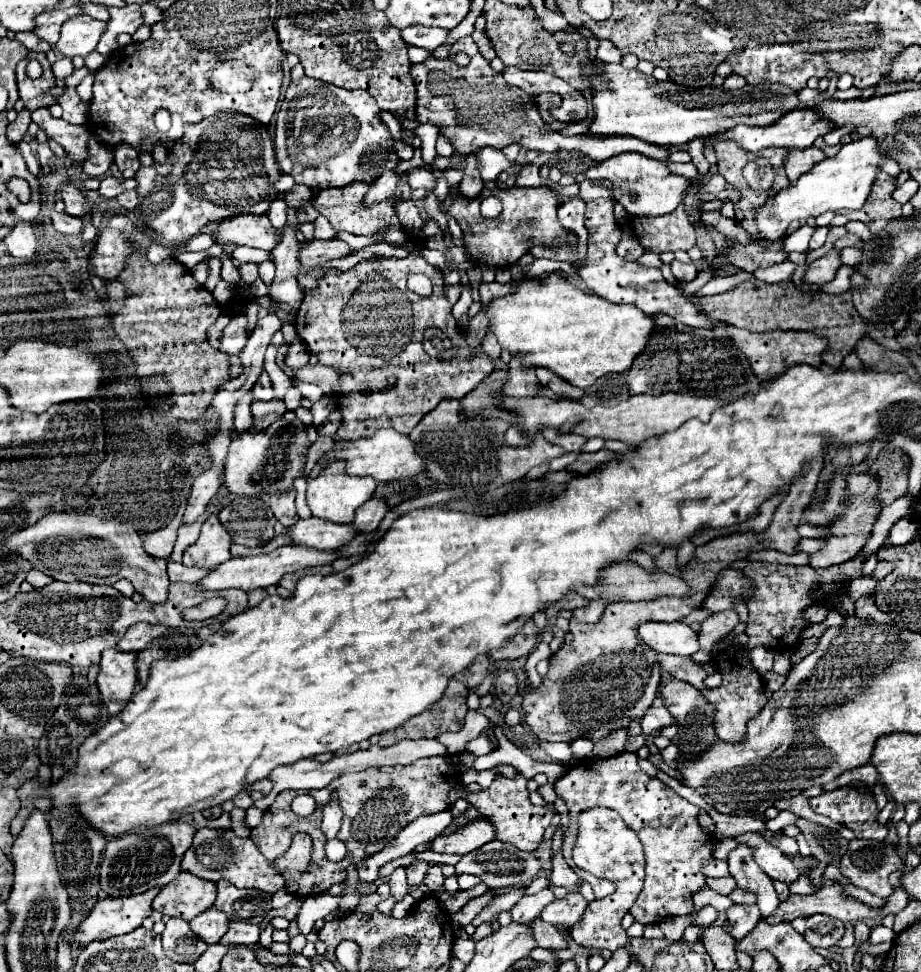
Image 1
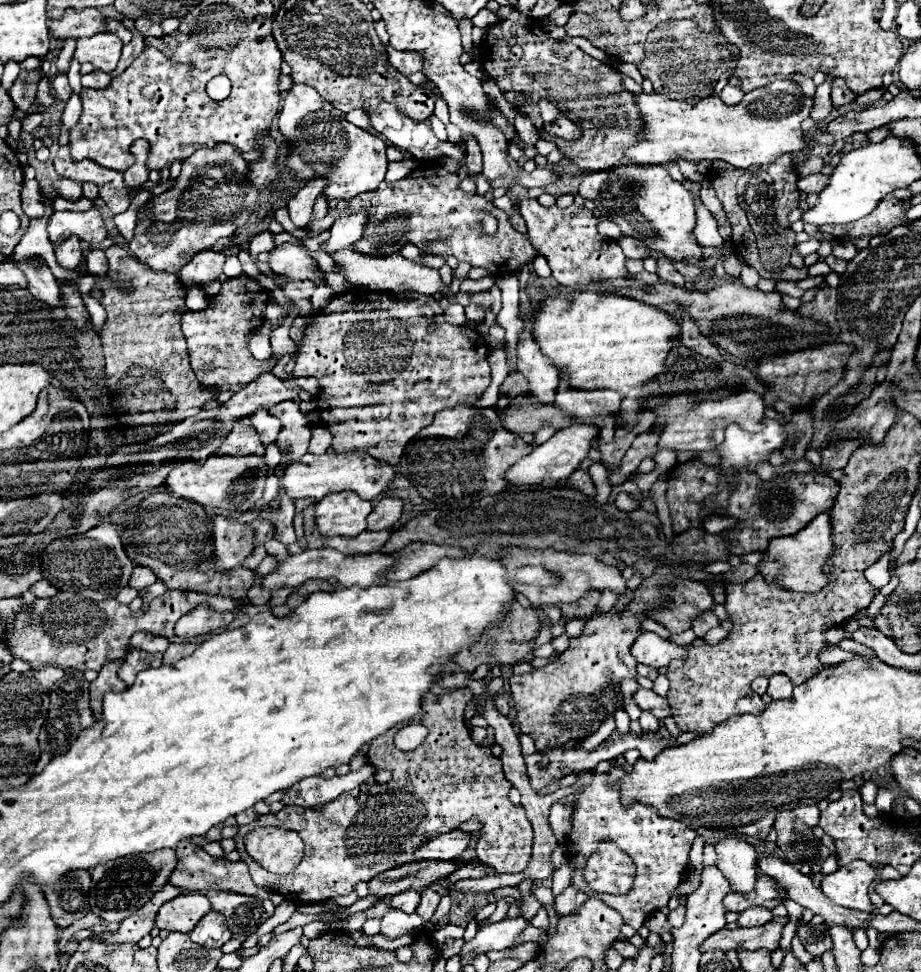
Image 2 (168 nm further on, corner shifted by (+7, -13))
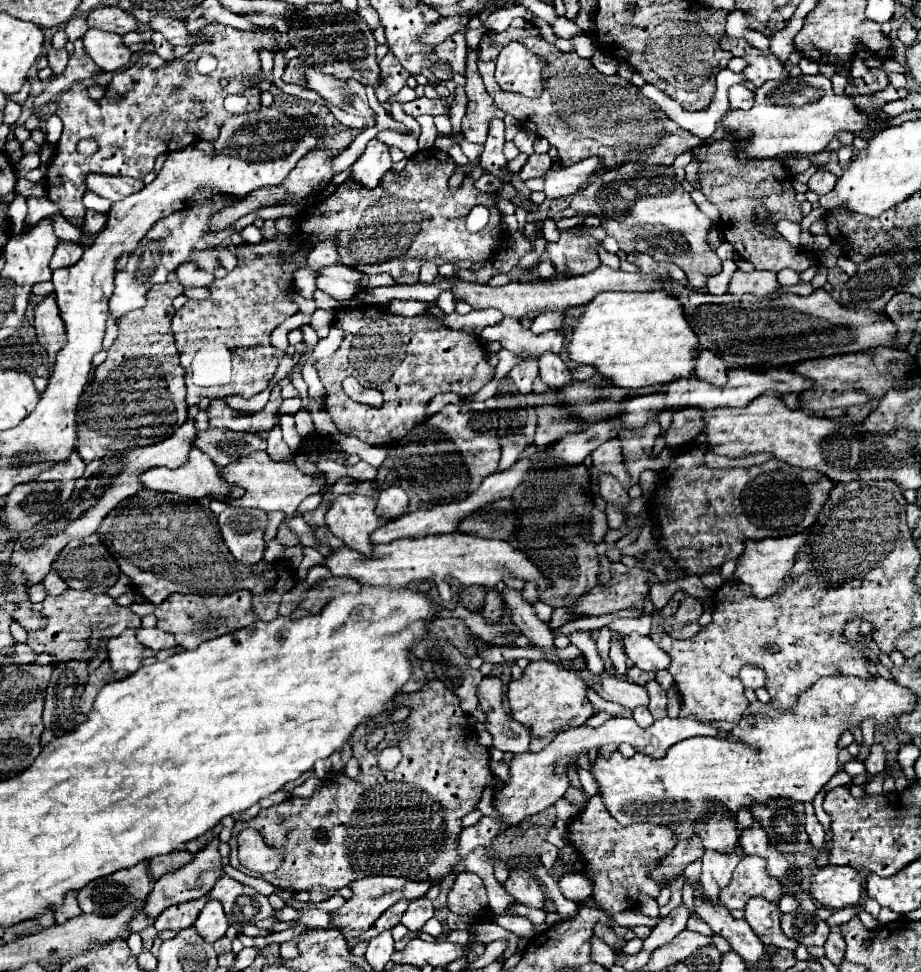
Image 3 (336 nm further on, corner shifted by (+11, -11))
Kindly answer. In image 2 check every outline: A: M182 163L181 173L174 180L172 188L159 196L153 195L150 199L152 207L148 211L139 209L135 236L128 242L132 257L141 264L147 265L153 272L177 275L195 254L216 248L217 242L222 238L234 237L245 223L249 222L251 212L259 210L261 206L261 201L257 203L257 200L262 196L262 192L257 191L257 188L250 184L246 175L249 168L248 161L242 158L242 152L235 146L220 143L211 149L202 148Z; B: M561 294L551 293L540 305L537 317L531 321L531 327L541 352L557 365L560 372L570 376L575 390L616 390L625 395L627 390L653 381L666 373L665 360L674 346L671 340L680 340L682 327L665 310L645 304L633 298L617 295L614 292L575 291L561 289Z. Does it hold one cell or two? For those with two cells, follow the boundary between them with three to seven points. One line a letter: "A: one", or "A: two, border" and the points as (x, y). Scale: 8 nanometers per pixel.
A: one
B: one

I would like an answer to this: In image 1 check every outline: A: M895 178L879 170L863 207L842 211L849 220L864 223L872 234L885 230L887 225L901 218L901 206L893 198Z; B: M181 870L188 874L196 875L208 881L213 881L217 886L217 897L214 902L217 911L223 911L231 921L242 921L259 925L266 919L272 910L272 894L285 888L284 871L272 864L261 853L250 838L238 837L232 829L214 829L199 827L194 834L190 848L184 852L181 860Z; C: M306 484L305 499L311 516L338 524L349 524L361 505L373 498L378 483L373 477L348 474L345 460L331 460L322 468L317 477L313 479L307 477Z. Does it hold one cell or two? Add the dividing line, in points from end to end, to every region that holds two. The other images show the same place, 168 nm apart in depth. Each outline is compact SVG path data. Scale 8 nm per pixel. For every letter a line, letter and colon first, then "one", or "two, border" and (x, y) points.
A: one
B: two, border (215, 884), (221, 878), (224, 878), (240, 888), (256, 888), (271, 894)
C: one

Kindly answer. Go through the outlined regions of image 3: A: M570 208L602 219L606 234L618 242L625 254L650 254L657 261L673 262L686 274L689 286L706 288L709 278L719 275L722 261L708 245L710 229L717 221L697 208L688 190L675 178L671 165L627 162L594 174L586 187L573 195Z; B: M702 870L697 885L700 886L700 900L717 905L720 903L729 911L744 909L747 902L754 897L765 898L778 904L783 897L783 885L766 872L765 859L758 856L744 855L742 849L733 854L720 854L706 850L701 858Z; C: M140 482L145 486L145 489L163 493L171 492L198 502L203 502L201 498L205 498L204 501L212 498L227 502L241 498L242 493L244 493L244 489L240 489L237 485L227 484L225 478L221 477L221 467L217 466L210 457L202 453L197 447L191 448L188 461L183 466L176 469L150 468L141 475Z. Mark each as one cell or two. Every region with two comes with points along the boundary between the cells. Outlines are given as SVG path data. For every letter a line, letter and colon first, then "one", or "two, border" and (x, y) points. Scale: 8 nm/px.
A: one
B: two, border (744, 855), (732, 870), (728, 884), (719, 892), (718, 900), (720, 902)
C: one

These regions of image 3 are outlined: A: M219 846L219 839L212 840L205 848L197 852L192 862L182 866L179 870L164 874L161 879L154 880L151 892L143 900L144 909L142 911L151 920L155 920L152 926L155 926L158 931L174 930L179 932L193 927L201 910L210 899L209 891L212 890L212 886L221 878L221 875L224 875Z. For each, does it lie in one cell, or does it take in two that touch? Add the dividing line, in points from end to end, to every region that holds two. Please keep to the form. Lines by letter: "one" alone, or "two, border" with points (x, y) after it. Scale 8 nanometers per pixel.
A: two, border (207, 896), (202, 895), (195, 899), (188, 899), (169, 905), (154, 919)

